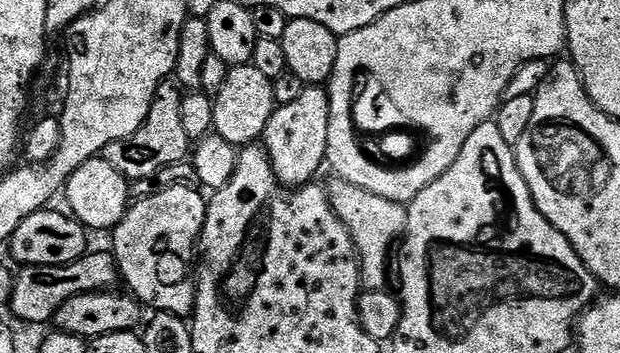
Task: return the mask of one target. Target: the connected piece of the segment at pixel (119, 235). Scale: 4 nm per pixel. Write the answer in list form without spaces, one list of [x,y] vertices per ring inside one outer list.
[[[194,186],[156,189],[149,197],[138,199],[113,231],[113,253],[122,281],[127,281],[126,289],[152,311],[187,316],[195,309],[193,263],[208,203],[198,193]]]

